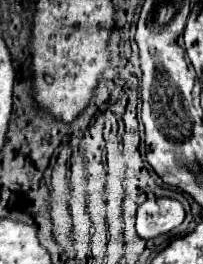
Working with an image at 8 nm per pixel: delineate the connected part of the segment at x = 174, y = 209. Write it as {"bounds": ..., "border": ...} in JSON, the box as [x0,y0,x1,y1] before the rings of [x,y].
{"bounds":[136,197,184,239],"border":[[[160,197],[146,201],[138,207],[136,231],[142,239],[154,239],[162,233],[172,231],[184,221],[184,207],[176,199]]]}

